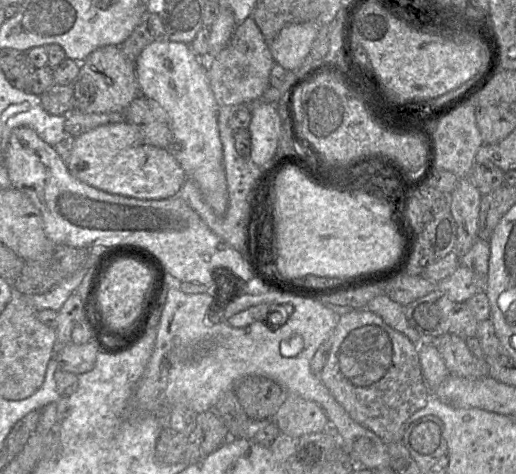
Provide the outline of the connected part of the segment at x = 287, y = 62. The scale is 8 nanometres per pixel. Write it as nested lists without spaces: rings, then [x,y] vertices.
[[[311,22],[293,23],[283,27],[278,35],[271,42],[268,42],[274,62],[287,71],[297,70],[308,56],[319,27],[321,26]]]

